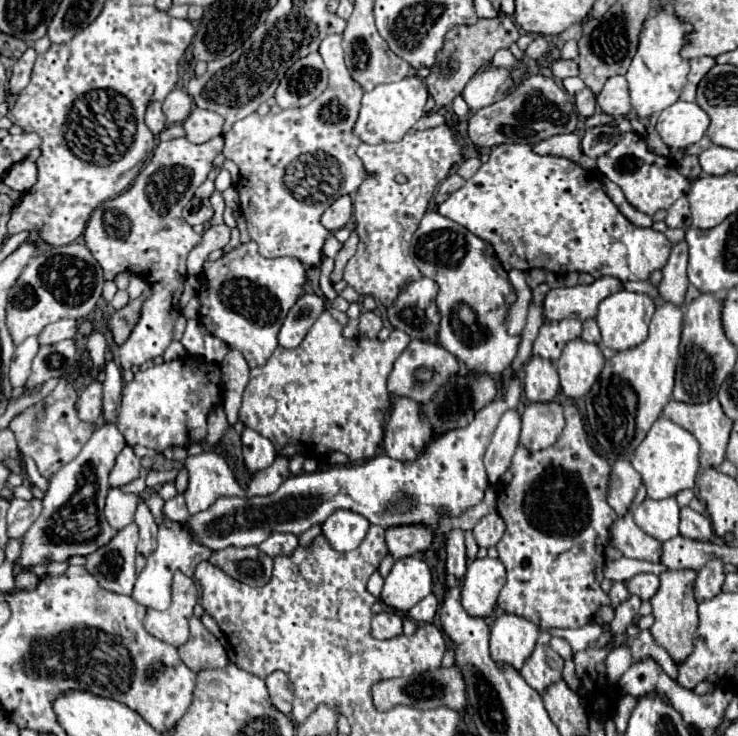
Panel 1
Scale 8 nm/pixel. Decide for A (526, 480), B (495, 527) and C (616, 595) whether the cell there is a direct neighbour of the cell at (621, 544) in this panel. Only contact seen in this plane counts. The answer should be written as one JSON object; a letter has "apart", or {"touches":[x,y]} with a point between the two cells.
{"A":{"touches":[609,531]},"B":"apart","C":"apart"}

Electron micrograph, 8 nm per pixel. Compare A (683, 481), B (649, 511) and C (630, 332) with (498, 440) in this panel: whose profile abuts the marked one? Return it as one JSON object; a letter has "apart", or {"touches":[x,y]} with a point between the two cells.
{"A":"apart","B":"apart","C":"apart"}

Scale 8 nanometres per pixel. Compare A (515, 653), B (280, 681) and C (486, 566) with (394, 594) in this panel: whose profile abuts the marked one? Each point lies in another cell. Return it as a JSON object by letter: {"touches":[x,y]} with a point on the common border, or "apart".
{"A":"apart","B":"apart","C":"apart"}

